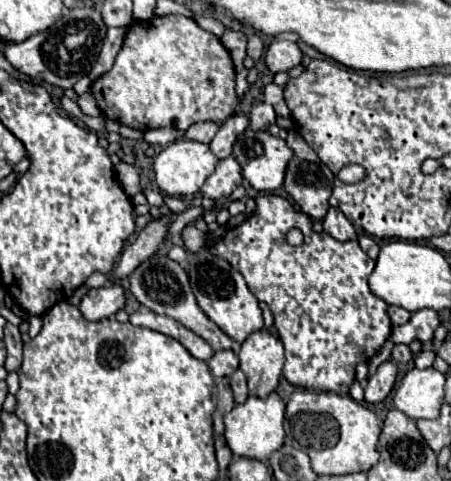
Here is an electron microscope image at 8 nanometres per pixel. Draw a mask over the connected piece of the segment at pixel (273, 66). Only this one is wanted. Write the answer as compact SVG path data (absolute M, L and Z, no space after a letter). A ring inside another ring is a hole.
M276 40L270 44L266 52L266 66L272 74L276 72L288 72L290 68L298 66L302 62L302 50L298 48L296 42L288 40Z

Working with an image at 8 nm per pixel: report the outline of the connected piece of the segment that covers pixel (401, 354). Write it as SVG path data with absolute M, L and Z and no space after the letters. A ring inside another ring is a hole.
M396 344L396 346L392 348L392 358L394 358L394 362L404 362L404 364L408 364L408 362L412 360L412 352L410 352L410 348L408 348L406 344Z

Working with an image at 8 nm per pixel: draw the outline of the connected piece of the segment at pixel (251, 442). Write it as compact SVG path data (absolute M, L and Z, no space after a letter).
M272 392L264 400L250 396L244 404L236 404L232 412L224 416L224 424L226 424L224 436L232 454L240 458L260 460L266 464L272 452L276 452L284 444L284 408L286 404L276 392Z

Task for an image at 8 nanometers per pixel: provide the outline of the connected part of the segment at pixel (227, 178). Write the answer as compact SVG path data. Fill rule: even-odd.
M228 156L216 164L216 172L204 182L202 196L226 198L238 184L242 184L242 166L234 156Z

